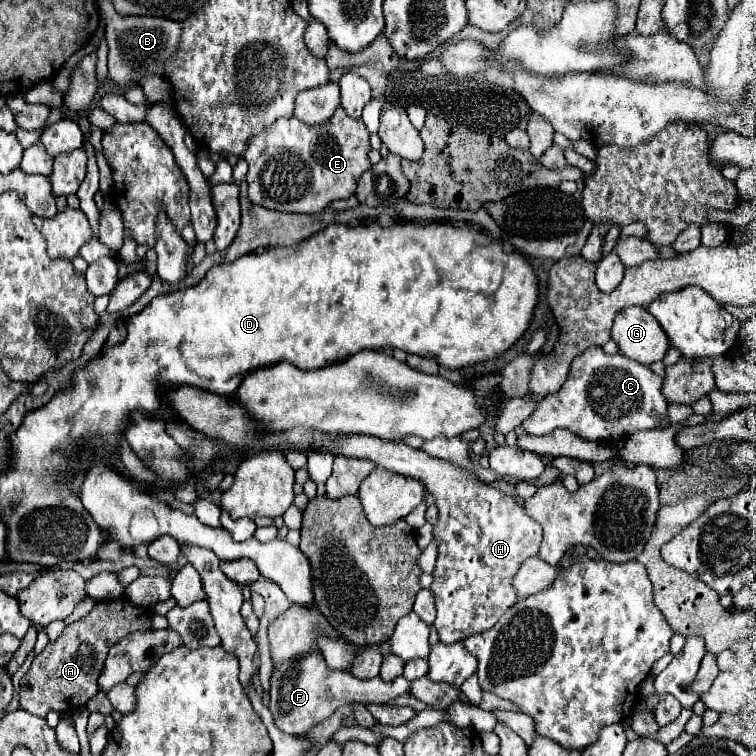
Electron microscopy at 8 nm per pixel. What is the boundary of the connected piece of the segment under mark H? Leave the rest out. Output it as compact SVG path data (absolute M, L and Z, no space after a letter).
M370 435L338 437L334 441L326 441L322 447L306 449L306 453L308 451L372 461L382 469L422 481L426 491L436 499L440 519L434 525L434 535L440 539L440 553L434 569L432 591L438 611L434 627L440 633L440 641L456 643L482 633L516 603L516 593L512 589L514 573L522 561L538 553L542 529L510 495L480 483L476 477L466 477L466 473L462 473L462 469L454 469L454 465L442 465L442 461L426 457L420 449L412 449L396 441L382 441Z

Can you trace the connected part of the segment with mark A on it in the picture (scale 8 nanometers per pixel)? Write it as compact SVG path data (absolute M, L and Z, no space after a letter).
M124 597L118 601L102 601L102 605L96 605L84 619L66 627L60 637L54 643L46 645L46 649L34 659L20 685L20 707L36 717L46 717L48 711L80 711L98 691L98 677L102 673L110 647L128 633L148 629L150 609L134 607Z

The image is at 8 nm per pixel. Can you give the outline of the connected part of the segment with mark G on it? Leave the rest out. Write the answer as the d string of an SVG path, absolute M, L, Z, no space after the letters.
M644 307L622 309L614 319L612 339L616 341L620 355L642 365L660 361L670 349L666 333L662 333L658 321L654 321Z

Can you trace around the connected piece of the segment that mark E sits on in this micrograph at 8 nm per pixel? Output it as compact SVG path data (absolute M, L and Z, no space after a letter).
M338 107L334 115L318 127L302 125L294 117L278 119L262 133L250 137L246 143L244 159L248 163L248 173L246 173L248 201L282 213L304 213L304 215L320 213L332 201L348 199L356 193L358 179L362 177L364 171L372 167L368 153L370 153L370 133L366 131L366 125L362 123L362 119L354 121L352 117L348 117L342 107Z

